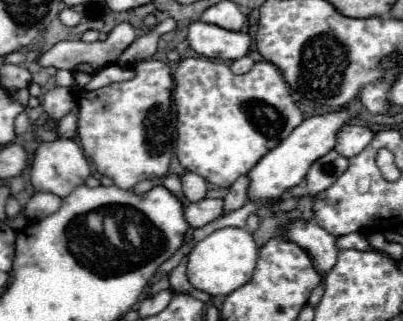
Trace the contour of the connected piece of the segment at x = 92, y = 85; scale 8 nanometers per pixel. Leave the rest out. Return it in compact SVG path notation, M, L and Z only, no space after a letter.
M108 65L102 71L94 73L92 81L86 85L86 91L94 91L94 89L100 89L100 87L110 85L114 81L126 81L126 79L132 79L132 77L134 77L134 69L120 67L120 65Z

